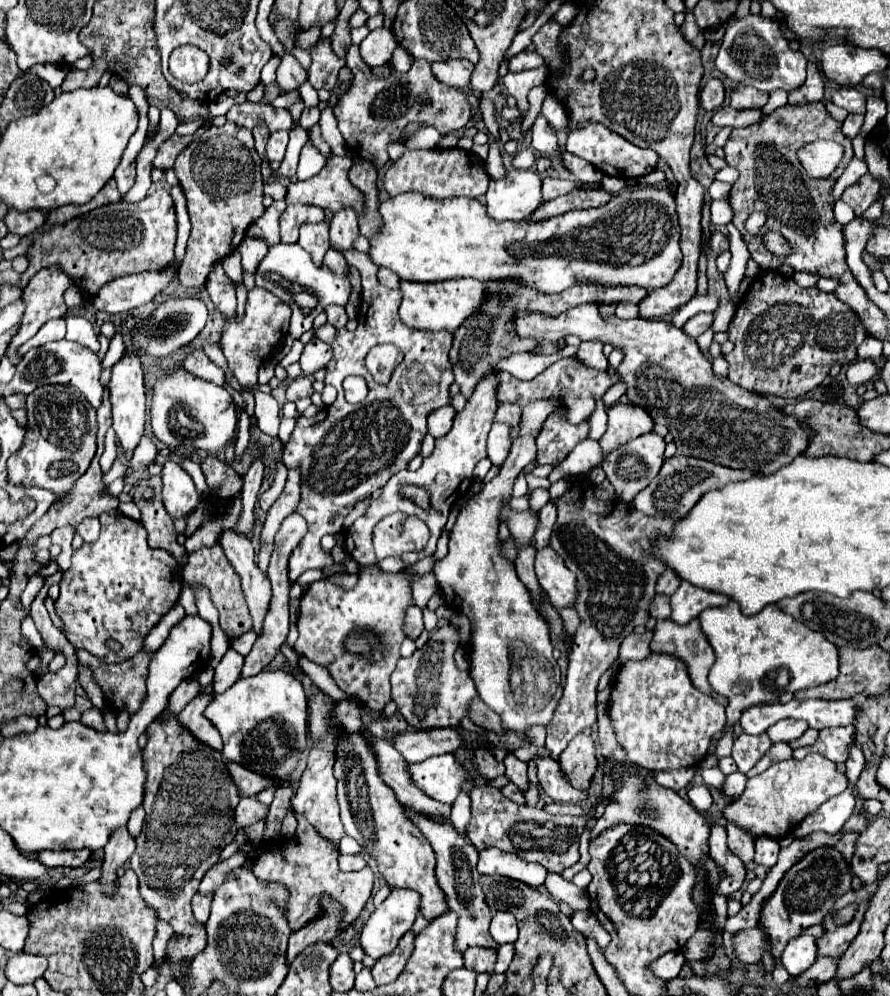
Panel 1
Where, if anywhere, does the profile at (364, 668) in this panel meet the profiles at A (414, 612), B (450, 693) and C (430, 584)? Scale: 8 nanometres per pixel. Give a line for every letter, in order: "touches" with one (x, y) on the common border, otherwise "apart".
A: touches (402, 621)
B: touches (390, 678)
C: touches (410, 591)

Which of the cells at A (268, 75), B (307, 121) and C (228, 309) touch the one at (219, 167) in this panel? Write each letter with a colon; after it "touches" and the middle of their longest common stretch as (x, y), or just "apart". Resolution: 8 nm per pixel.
A: apart
B: apart
C: touches (209, 274)

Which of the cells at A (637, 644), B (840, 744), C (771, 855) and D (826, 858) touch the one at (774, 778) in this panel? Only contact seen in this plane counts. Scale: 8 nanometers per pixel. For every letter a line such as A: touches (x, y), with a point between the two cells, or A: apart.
A: apart
B: touches (817, 753)
C: touches (766, 836)
D: apart

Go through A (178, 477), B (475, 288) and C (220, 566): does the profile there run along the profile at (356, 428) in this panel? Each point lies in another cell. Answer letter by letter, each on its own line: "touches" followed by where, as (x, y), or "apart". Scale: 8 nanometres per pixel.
A: apart
B: touches (414, 327)
C: apart

